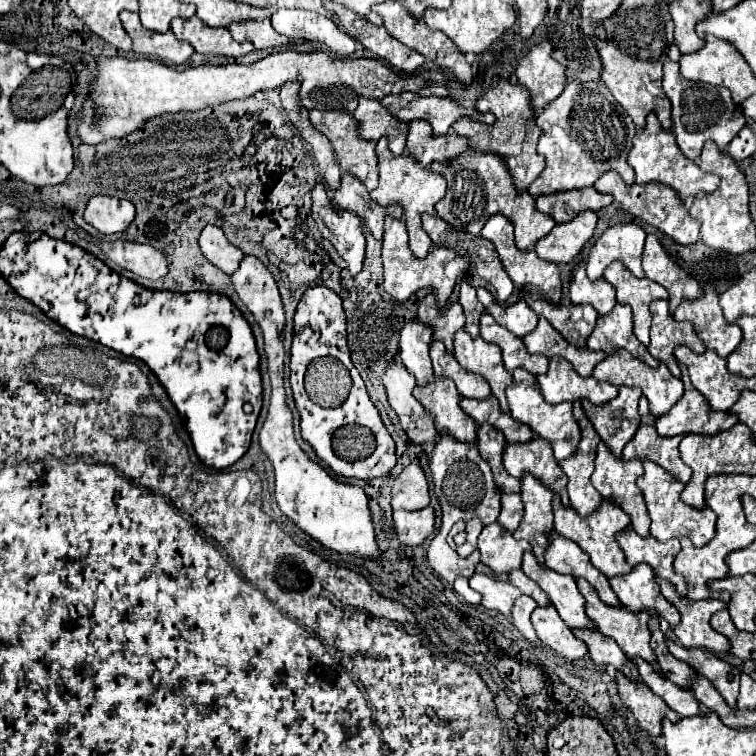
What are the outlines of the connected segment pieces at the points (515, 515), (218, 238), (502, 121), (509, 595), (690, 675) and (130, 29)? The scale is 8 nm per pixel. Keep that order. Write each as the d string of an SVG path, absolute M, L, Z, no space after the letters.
M502 493L502 511L500 511L500 525L504 531L516 531L518 523L522 521L524 515L524 503L520 495L506 495Z
M206 225L202 229L200 249L202 249L202 255L226 275L234 273L234 269L238 269L240 265L240 259L244 257L244 253L238 247L228 243L228 239L224 237L224 231L216 225Z
M500 79L498 85L490 91L486 91L478 101L476 101L478 111L490 111L496 115L494 125L484 125L476 123L472 119L460 119L452 125L454 133L462 135L468 139L468 149L480 151L480 153L494 153L502 157L506 163L510 175L514 177L514 187L518 193L524 193L532 181L536 181L544 169L544 157L536 151L538 139L540 139L540 129L532 121L532 107L528 101L526 89L520 85L512 85L506 79Z
M476 573L469 579L469 585L482 595L481 604L489 610L497 610L512 620L511 609L521 591L509 583L503 583L486 574Z
M650 617L648 621L648 627L652 631L652 637L650 637L650 647L654 649L656 653L656 659L658 659L658 665L660 665L660 671L664 673L666 679L670 679L674 685L680 685L682 689L692 689L694 681L698 679L694 669L690 669L686 663L674 659L666 647L666 641L664 641L664 635L660 631L660 621L658 617Z
M122 11L120 19L122 19L126 33L134 41L134 45L132 45L134 53L158 57L158 59L172 63L172 65L186 63L190 59L190 55L194 53L194 49L186 41L178 41L174 37L174 33L170 33L170 31L150 33L148 29L144 29L140 19L138 19L138 13Z

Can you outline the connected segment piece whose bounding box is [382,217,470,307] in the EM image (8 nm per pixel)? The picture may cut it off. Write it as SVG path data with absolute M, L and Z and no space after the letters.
M392 217L386 219L384 225L384 241L382 241L382 263L384 263L384 289L390 293L394 301L408 301L414 293L420 289L428 289L430 293L436 295L438 305L446 307L448 299L454 291L456 279L464 279L470 263L464 257L458 257L452 249L446 247L432 247L428 257L418 261L412 257L408 249L408 233L402 221L396 221Z

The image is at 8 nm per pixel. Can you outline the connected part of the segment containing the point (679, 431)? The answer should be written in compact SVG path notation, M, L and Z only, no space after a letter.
M682 369L682 381L684 381L682 399L656 421L656 431L660 437L688 435L688 433L712 437L720 431L730 429L736 423L734 415L714 413L710 405L706 405L702 393L698 393L690 383L686 369Z

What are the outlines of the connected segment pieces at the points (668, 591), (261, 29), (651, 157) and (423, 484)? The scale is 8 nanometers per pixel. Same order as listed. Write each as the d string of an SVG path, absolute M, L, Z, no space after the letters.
M658 581L662 595L674 603L674 607L680 611L682 619L678 627L674 629L674 635L678 637L680 645L686 649L704 649L704 651L716 651L716 653L728 653L730 641L714 631L710 627L712 613L726 609L722 601L708 599L708 601L688 601L674 593L674 587L666 581Z
M244 21L234 23L228 27L234 41L250 41L254 49L274 49L280 45L292 45L294 39L282 37L280 33L274 33L270 21Z
M654 113L648 115L646 127L636 133L632 151L628 155L628 163L636 171L636 183L638 185L646 185L646 183L652 183L652 181L664 183L664 185L672 187L682 201L694 199L698 195L710 195L720 185L720 179L716 175L702 173L700 167L694 161L690 161L688 157L682 155L682 151L678 149L678 145L674 141L674 133L664 131L660 121L658 121L658 117Z
M410 463L394 481L392 487L392 509L416 511L430 503L428 481L418 463Z

